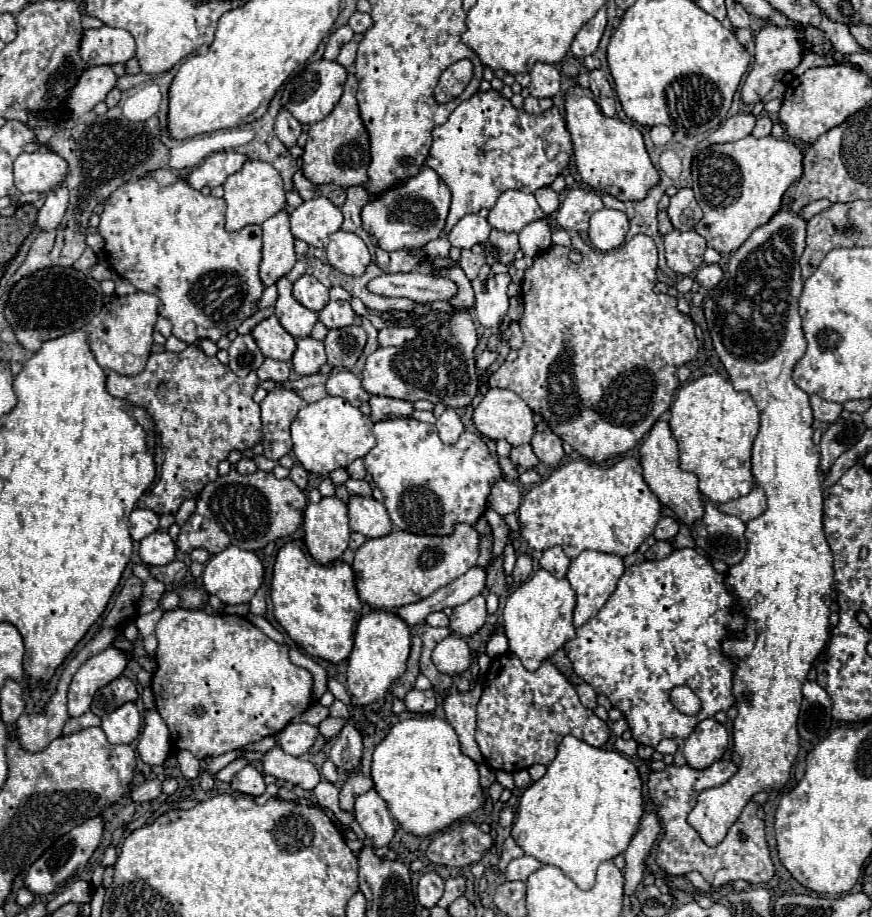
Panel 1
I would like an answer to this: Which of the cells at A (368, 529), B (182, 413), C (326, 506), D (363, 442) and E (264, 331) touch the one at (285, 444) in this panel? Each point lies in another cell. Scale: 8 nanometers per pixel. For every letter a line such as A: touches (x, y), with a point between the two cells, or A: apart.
A: apart
B: touches (261, 423)
C: apart
D: touches (290, 426)
E: apart

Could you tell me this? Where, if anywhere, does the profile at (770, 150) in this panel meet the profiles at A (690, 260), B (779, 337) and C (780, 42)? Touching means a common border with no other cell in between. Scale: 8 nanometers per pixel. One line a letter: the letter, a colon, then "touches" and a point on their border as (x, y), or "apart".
A: touches (702, 237)
B: touches (760, 225)
C: apart

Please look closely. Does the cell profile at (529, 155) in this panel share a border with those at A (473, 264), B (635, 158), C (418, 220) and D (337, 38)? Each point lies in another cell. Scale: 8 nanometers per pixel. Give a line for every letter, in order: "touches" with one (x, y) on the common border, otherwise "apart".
A: apart
B: touches (569, 134)
C: touches (448, 189)
D: apart

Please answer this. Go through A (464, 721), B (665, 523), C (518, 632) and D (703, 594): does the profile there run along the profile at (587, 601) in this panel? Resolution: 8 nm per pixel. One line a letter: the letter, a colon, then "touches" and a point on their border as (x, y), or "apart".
A: apart
B: apart
C: touches (575, 601)
D: touches (606, 600)

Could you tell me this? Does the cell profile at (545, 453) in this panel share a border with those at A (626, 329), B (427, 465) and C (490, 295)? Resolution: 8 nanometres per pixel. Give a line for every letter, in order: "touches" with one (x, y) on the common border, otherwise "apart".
A: touches (556, 435)
B: apart
C: apart

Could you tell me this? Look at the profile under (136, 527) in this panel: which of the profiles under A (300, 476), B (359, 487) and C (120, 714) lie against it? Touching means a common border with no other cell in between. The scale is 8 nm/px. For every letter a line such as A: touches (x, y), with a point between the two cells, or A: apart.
A: apart
B: apart
C: apart

